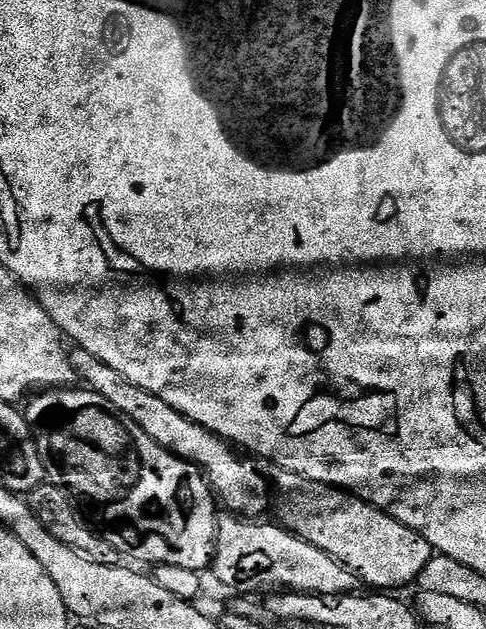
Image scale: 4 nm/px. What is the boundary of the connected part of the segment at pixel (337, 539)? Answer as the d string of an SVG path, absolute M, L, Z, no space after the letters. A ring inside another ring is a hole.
M284 472L281 477L280 492L284 495L284 501L280 504L279 519L289 532L294 532L306 542L318 546L318 550L326 550L330 558L342 562L342 566L350 569L363 583L365 580L369 584L367 586L369 589L400 590L396 588L404 588L407 584L415 585L419 581L422 569L434 554L432 544L426 542L422 534L410 530L381 508L368 504L359 496L353 496L351 492L345 492L342 488L305 480L304 477L296 476L292 472Z

